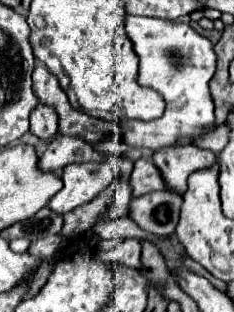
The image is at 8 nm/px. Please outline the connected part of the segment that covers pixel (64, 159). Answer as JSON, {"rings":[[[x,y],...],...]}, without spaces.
{"rings":[[[58,136],[54,138],[46,150],[38,158],[38,168],[42,172],[60,174],[68,164],[74,162],[102,162],[106,160],[106,154],[96,152],[90,144],[86,144],[82,138],[74,136]]]}

